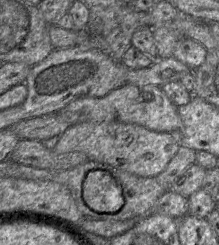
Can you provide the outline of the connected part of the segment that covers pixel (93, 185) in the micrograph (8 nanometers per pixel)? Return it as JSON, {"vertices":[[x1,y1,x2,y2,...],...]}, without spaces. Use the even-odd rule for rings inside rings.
{"vertices":[[104,170,90,171,85,176,82,197,85,204,97,213,116,213,124,205,122,187]]}

